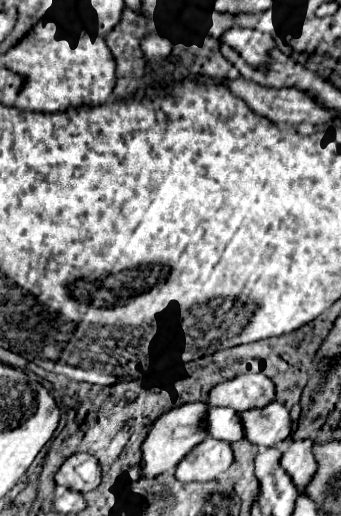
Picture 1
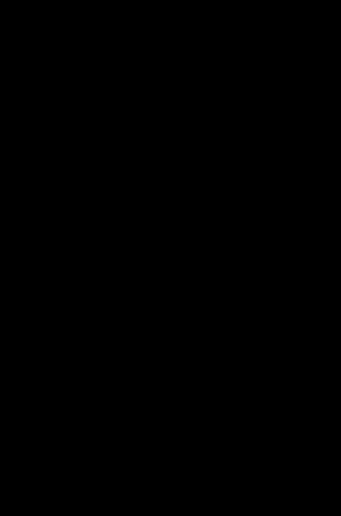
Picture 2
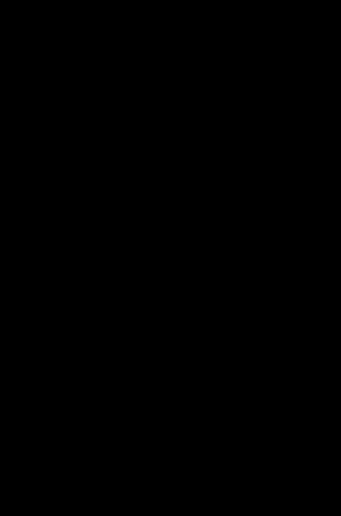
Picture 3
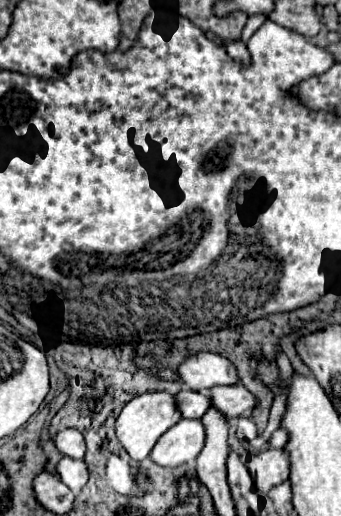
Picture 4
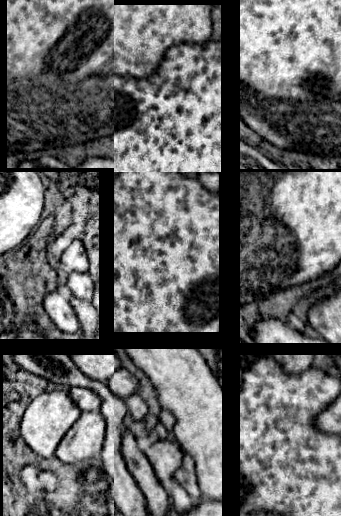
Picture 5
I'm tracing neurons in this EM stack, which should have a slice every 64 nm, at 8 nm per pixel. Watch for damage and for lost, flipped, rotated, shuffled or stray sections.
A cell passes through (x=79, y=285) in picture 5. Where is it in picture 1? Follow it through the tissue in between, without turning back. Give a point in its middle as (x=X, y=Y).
(x=73, y=502)

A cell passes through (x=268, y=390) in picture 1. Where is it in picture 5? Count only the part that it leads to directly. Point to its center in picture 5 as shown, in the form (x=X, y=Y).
(x=99, y=362)

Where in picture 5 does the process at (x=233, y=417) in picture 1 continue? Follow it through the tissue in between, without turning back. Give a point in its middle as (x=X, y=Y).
(x=87, y=402)

